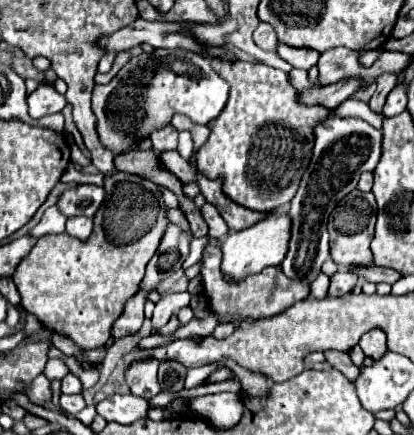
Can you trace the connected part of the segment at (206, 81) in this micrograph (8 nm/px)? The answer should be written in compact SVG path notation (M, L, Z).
M156 48L138 60L128 60L108 84L96 84L92 90L92 112L104 148L124 154L136 136L150 136L168 126L174 114L186 114L194 124L208 124L222 112L226 100L228 84L212 70L210 60L184 48Z

